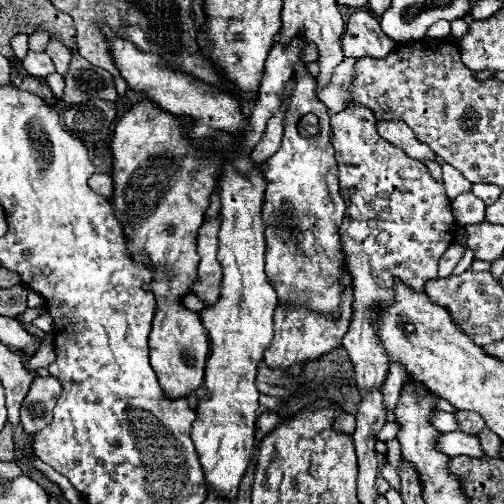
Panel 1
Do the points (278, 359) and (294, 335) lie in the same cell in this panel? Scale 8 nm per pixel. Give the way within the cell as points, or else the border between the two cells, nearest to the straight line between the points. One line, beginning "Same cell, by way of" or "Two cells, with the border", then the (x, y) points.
Same cell, by way of (283, 343)

